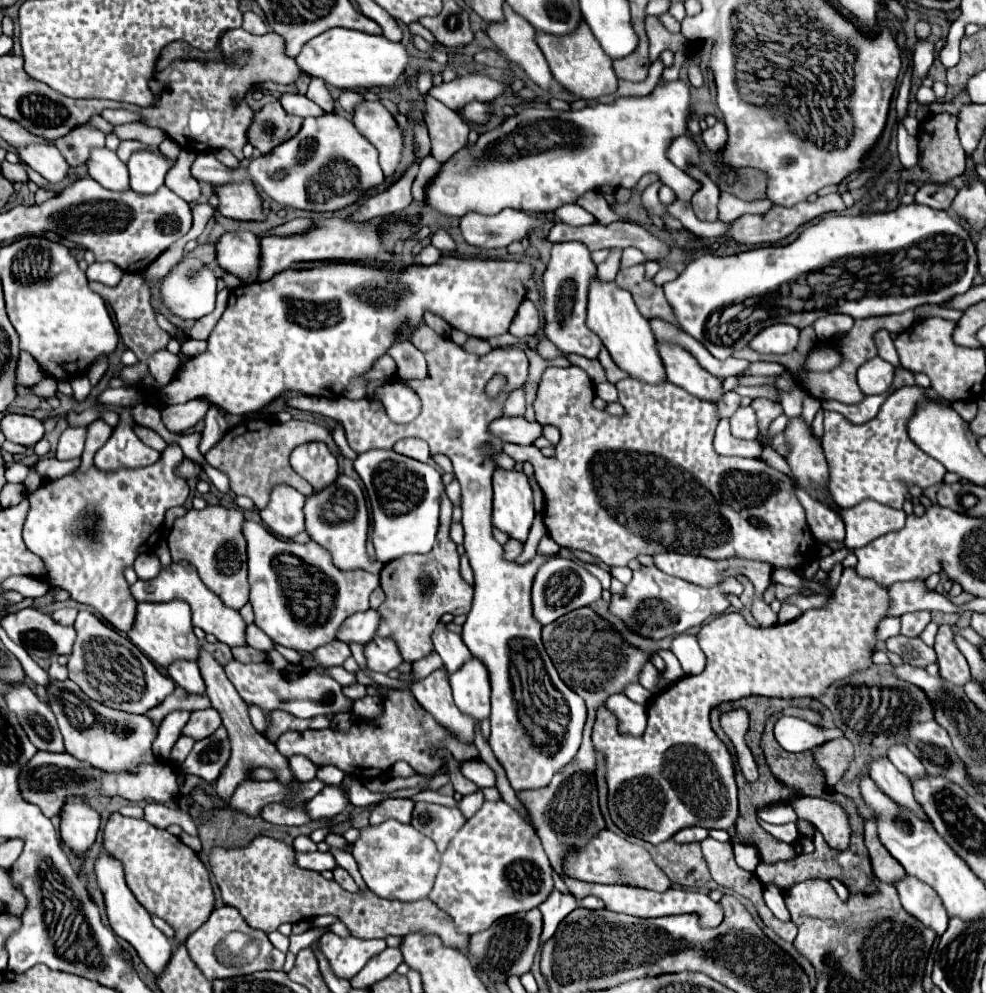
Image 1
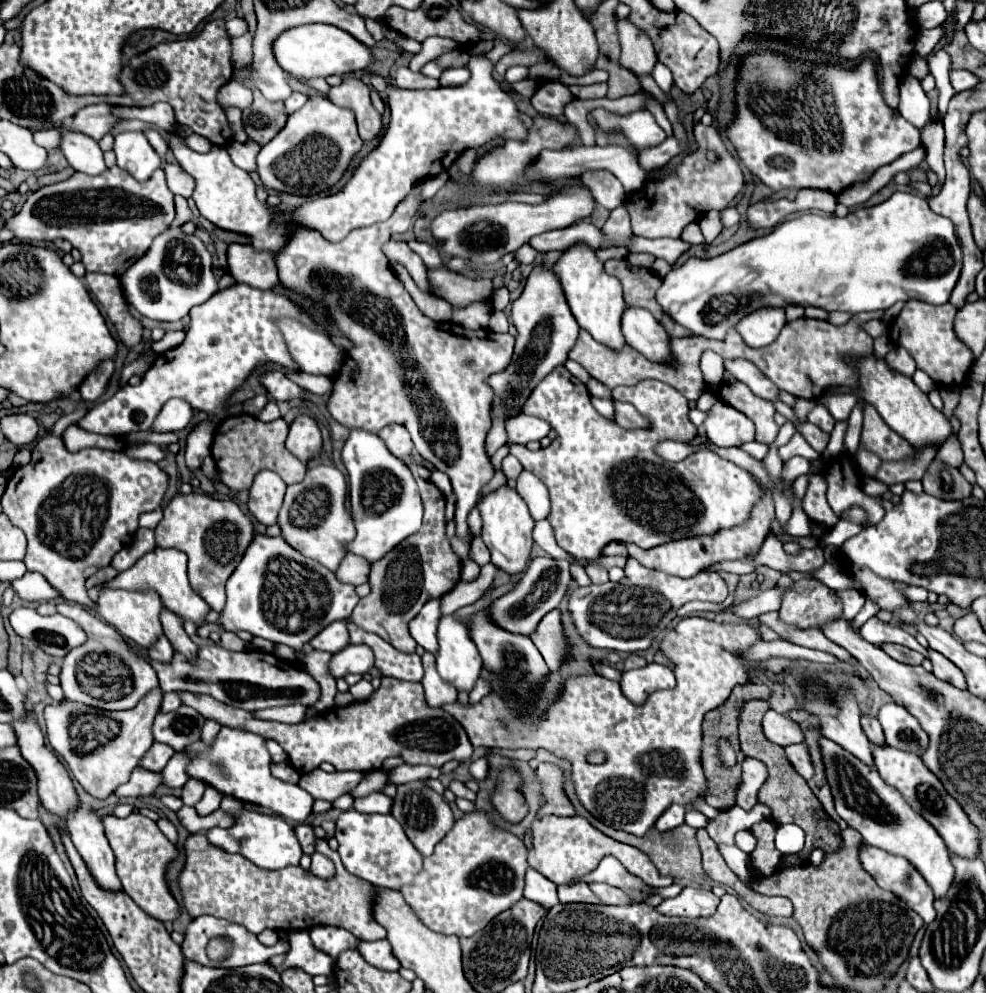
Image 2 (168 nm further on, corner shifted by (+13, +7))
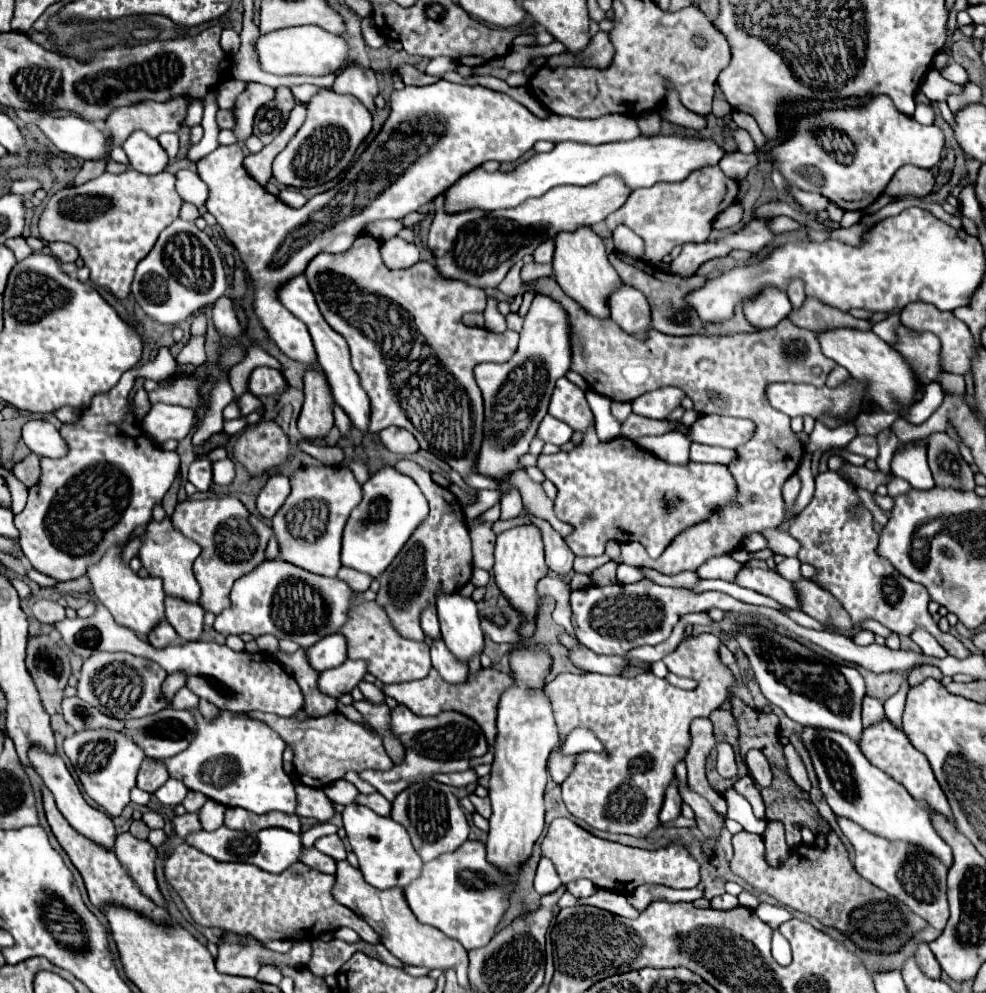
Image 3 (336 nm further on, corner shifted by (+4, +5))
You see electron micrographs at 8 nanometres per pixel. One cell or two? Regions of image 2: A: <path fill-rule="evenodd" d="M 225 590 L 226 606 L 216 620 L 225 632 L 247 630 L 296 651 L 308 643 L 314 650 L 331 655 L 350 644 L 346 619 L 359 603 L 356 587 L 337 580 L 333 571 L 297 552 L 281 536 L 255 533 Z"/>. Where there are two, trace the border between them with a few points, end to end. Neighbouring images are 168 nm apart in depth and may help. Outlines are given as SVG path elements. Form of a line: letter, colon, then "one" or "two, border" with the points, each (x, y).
A: two, border (345, 619), (336, 619), (329, 623), (307, 642)

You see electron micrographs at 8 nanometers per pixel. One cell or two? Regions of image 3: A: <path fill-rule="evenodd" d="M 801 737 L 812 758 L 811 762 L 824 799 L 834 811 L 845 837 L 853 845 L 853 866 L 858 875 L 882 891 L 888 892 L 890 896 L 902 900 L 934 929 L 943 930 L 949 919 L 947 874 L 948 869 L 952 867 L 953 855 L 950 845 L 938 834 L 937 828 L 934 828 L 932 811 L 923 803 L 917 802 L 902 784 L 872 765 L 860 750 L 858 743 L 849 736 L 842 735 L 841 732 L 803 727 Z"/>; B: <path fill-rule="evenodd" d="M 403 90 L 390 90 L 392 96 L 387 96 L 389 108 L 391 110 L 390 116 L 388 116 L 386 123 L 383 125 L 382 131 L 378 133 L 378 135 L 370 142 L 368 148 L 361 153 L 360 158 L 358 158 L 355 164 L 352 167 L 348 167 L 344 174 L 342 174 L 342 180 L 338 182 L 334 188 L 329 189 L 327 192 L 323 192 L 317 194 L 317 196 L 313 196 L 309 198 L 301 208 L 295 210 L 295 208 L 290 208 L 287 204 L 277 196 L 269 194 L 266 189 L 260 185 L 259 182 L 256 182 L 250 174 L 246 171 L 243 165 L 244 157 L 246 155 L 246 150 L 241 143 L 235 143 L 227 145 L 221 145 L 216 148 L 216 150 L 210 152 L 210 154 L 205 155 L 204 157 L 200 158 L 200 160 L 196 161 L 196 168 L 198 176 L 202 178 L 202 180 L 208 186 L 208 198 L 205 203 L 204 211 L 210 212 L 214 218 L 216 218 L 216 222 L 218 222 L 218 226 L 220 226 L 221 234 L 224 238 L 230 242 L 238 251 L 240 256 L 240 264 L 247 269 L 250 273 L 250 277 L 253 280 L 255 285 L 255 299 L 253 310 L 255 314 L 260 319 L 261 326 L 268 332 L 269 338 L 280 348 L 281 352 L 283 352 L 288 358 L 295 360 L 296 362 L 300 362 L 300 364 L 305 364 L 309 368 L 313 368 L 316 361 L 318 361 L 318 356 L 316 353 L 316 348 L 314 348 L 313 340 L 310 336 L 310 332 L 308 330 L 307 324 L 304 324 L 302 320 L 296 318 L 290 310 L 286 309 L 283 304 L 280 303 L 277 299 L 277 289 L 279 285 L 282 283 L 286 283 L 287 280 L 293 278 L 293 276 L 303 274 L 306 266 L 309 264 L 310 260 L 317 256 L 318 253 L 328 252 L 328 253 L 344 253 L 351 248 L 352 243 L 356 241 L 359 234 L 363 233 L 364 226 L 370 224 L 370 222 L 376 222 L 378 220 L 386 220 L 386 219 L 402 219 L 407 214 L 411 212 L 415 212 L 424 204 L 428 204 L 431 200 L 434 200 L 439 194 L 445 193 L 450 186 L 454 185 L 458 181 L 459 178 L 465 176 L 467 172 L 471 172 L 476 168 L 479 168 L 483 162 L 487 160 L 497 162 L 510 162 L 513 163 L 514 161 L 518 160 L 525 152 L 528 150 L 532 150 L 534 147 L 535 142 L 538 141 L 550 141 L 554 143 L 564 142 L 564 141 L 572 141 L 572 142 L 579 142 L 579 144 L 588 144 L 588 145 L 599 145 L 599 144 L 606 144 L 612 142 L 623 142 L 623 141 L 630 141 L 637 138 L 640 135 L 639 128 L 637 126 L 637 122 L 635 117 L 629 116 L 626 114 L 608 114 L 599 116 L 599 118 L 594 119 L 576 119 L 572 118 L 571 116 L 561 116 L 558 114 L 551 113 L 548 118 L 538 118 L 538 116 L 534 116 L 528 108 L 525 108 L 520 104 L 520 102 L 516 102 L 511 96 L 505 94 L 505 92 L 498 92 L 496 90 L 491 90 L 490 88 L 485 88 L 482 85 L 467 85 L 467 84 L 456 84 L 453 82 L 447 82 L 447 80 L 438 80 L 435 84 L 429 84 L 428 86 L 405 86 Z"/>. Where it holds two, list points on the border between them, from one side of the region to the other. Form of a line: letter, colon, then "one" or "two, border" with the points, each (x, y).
A: two, border (837, 817), (850, 819), (886, 839), (918, 846), (937, 857), (947, 869)
B: one

